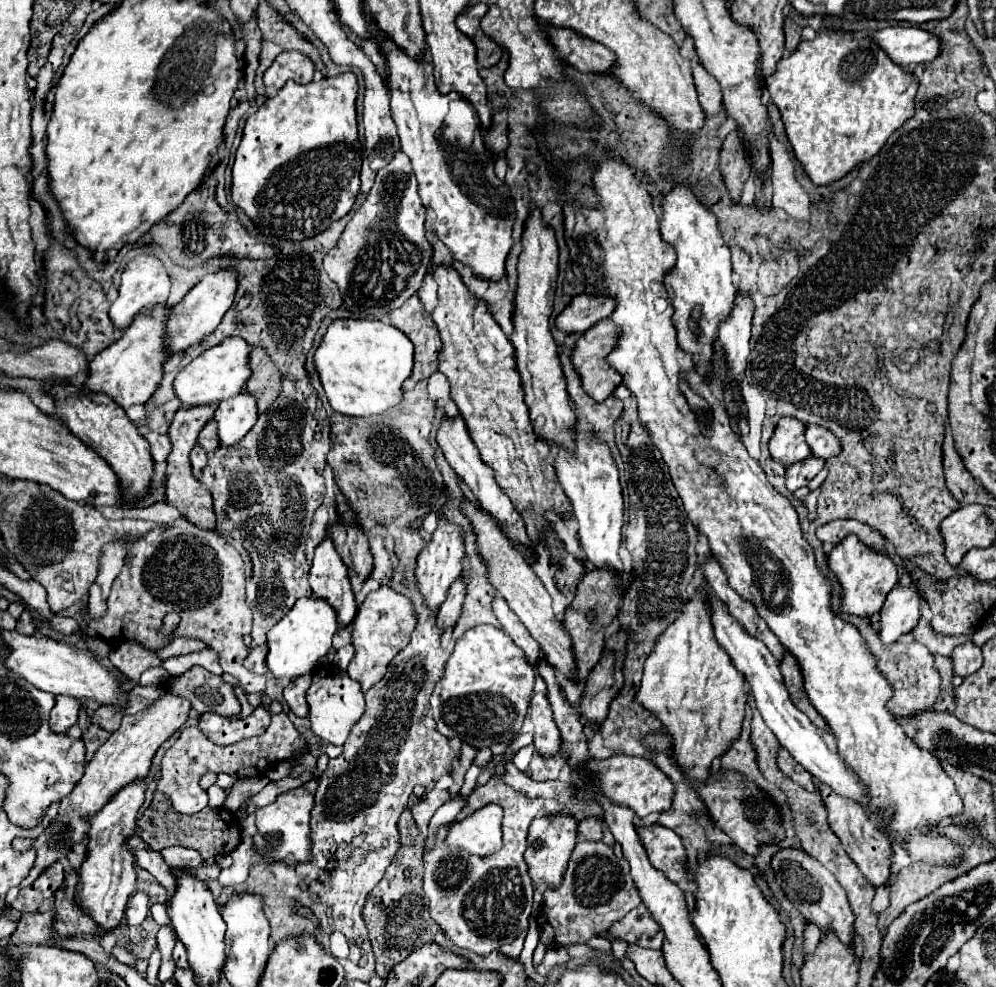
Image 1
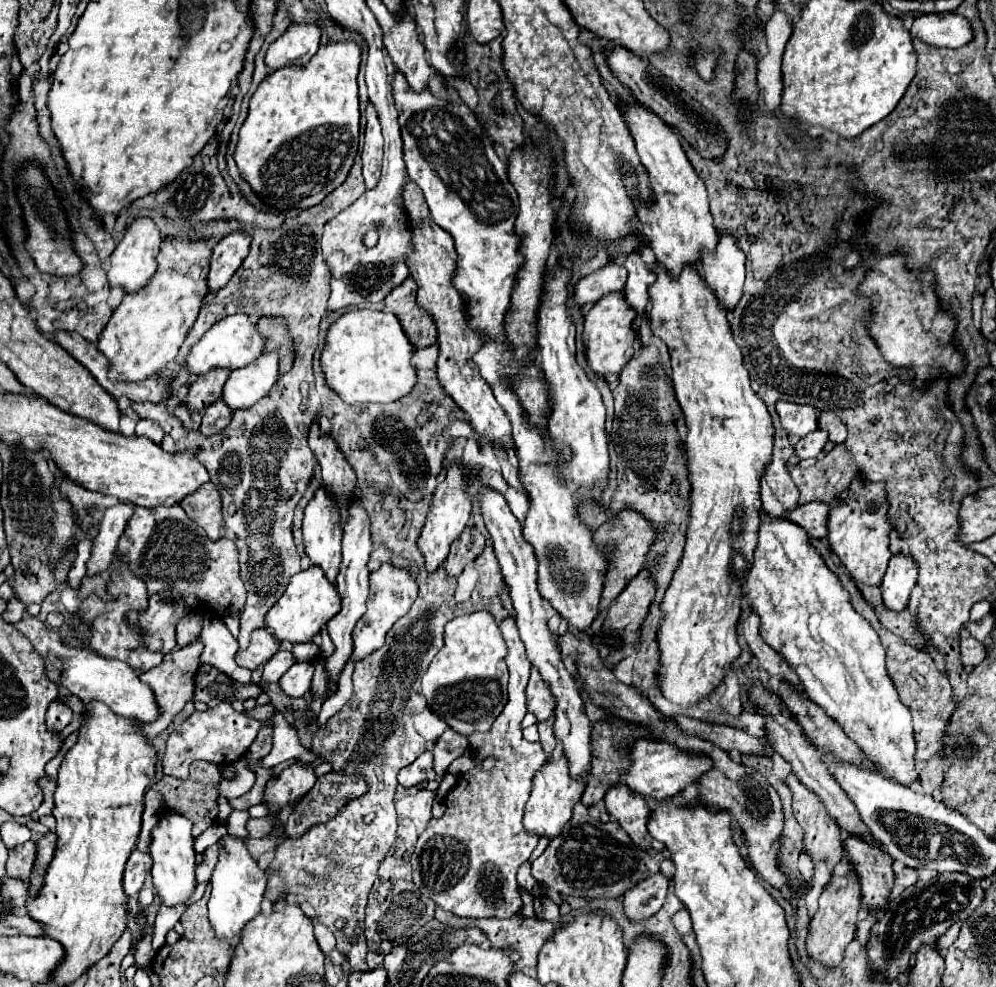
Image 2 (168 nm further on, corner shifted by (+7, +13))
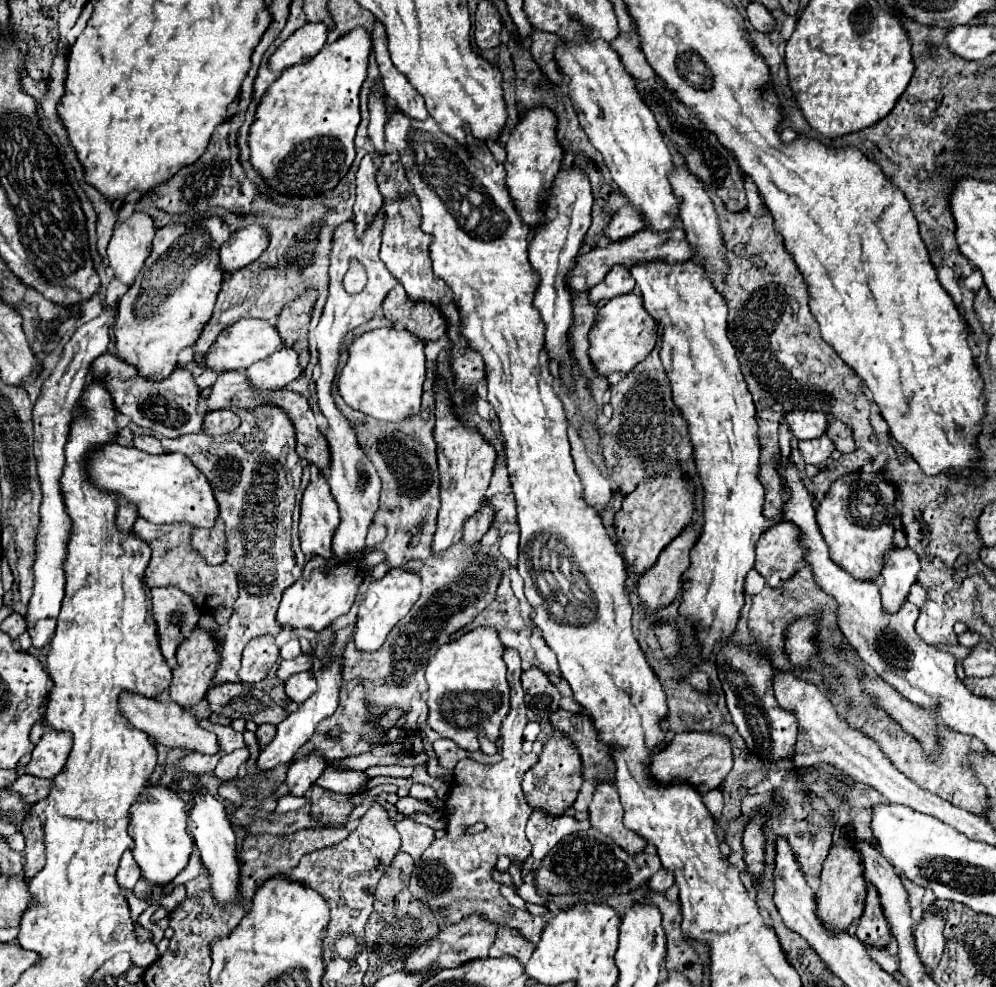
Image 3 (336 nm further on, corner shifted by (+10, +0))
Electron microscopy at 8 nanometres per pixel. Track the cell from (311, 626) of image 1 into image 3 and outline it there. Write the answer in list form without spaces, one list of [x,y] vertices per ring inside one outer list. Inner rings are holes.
[[[320,556],[310,558],[308,564],[304,566],[302,578],[298,578],[290,588],[284,590],[276,620],[282,628],[290,628],[290,630],[298,630],[298,628],[310,628],[314,632],[320,632],[328,626],[334,624],[334,620],[338,620],[340,616],[350,612],[350,606],[356,600],[358,594],[358,586],[364,578],[364,574],[360,572],[360,564],[364,560],[324,560]]]

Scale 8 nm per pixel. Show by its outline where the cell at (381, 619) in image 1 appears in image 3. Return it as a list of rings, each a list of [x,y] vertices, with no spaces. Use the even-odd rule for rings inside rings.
[[[392,568],[382,580],[374,580],[360,600],[354,644],[360,652],[372,652],[384,644],[388,632],[410,612],[420,596],[420,578],[404,568]]]

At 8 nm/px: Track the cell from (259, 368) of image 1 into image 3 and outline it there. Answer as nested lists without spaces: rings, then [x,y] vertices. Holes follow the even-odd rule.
[[[308,292],[288,304],[276,322],[276,330],[280,332],[280,338],[284,346],[292,348],[298,352],[300,368],[304,370],[308,366],[308,322],[310,322],[310,312],[316,302],[316,292]]]

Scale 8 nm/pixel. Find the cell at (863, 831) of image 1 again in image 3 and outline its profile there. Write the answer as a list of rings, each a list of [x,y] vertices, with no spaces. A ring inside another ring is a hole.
[[[868,884],[868,896],[866,896],[866,908],[860,918],[860,924],[856,926],[856,936],[858,940],[872,944],[876,948],[888,946],[890,938],[890,928],[888,922],[884,920],[884,912],[880,908],[878,892]]]

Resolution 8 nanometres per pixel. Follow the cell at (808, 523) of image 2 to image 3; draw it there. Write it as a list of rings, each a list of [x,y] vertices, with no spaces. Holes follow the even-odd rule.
[[[778,522],[768,528],[756,544],[756,570],[772,586],[780,588],[804,564],[804,544],[800,544],[796,524]]]

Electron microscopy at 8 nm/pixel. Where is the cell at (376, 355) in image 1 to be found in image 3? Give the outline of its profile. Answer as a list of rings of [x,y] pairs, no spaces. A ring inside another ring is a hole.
[[[388,326],[360,334],[348,348],[348,362],[340,372],[338,390],[348,406],[366,416],[400,422],[420,410],[422,384],[426,380],[424,342],[404,328]]]

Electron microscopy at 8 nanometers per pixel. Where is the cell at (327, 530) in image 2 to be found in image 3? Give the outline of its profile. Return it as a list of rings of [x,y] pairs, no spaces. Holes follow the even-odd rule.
[[[320,474],[318,484],[308,484],[302,498],[300,512],[300,546],[306,556],[322,556],[332,558],[332,536],[340,524],[336,500],[332,500],[332,492],[328,492],[328,482]]]

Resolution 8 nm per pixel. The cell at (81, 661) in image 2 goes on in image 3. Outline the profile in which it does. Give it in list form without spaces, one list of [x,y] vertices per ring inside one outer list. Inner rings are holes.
[[[120,692],[118,700],[120,714],[128,718],[128,722],[148,734],[148,738],[156,744],[164,744],[170,748],[188,748],[188,750],[198,750],[204,754],[216,754],[218,752],[218,740],[212,732],[206,732],[198,726],[194,714],[190,710],[180,708],[176,702],[172,702],[166,696],[156,696],[156,698],[146,698],[134,692]]]

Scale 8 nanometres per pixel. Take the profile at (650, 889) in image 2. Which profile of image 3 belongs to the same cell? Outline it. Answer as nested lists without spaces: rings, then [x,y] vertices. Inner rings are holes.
[[[658,870],[652,878],[650,878],[650,882],[648,882],[648,888],[650,888],[650,892],[664,892],[666,888],[670,888],[674,884],[674,876],[672,876],[672,872],[668,872],[668,870]]]

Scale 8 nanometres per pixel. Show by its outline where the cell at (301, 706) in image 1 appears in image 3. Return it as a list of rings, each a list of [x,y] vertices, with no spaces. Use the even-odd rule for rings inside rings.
[[[300,672],[300,674],[292,674],[286,680],[286,694],[292,702],[302,704],[304,700],[308,700],[312,694],[316,692],[316,680],[310,672]]]

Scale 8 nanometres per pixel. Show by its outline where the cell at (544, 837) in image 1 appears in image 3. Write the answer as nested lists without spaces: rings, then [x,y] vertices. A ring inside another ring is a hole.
[[[546,740],[544,744],[544,750],[540,754],[540,760],[538,764],[534,764],[526,774],[524,774],[524,780],[522,780],[522,790],[524,790],[524,796],[528,800],[528,806],[532,810],[542,810],[550,816],[564,816],[568,808],[572,808],[578,792],[580,792],[580,786],[582,786],[582,762],[580,762],[580,756],[576,752],[576,748],[572,746],[570,740]]]

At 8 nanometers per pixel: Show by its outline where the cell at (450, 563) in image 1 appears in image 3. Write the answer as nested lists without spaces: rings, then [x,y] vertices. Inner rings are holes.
[[[442,382],[434,386],[436,390],[436,428],[434,428],[434,440],[438,444],[438,470],[440,470],[440,512],[438,512],[438,524],[432,538],[432,552],[440,554],[442,550],[448,550],[454,544],[454,536],[460,534],[464,522],[482,506],[484,492],[490,484],[494,462],[496,462],[496,450],[492,444],[488,444],[476,430],[464,428],[456,416],[452,414],[448,392]]]

